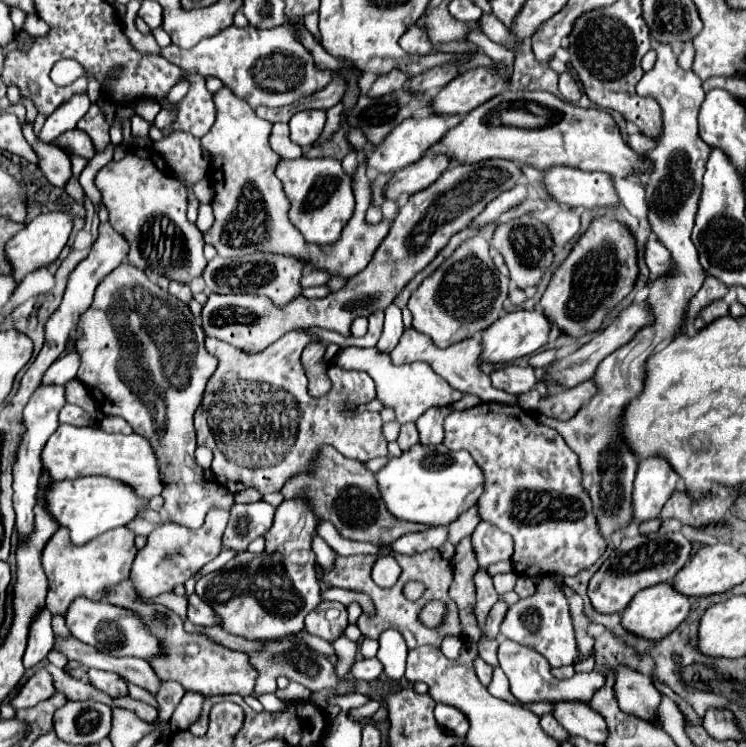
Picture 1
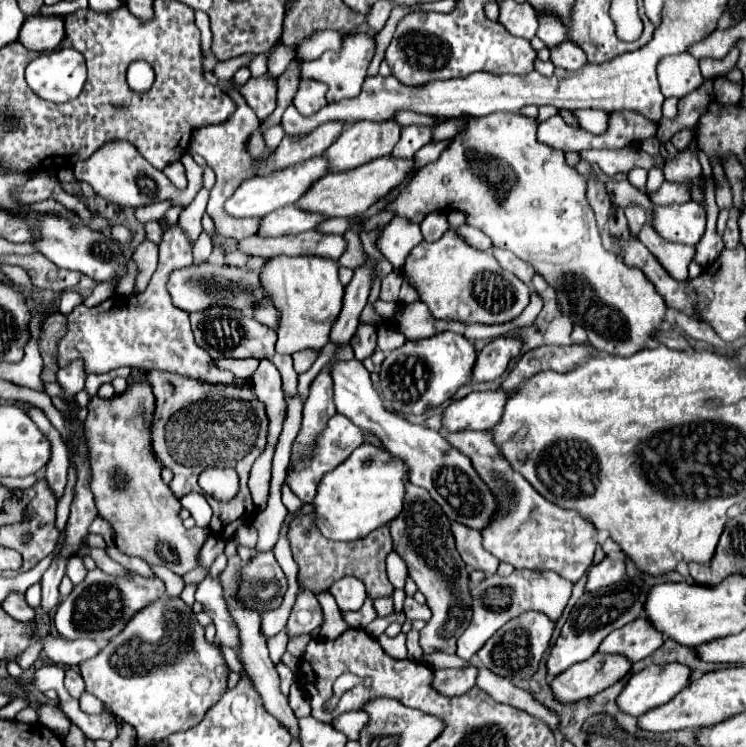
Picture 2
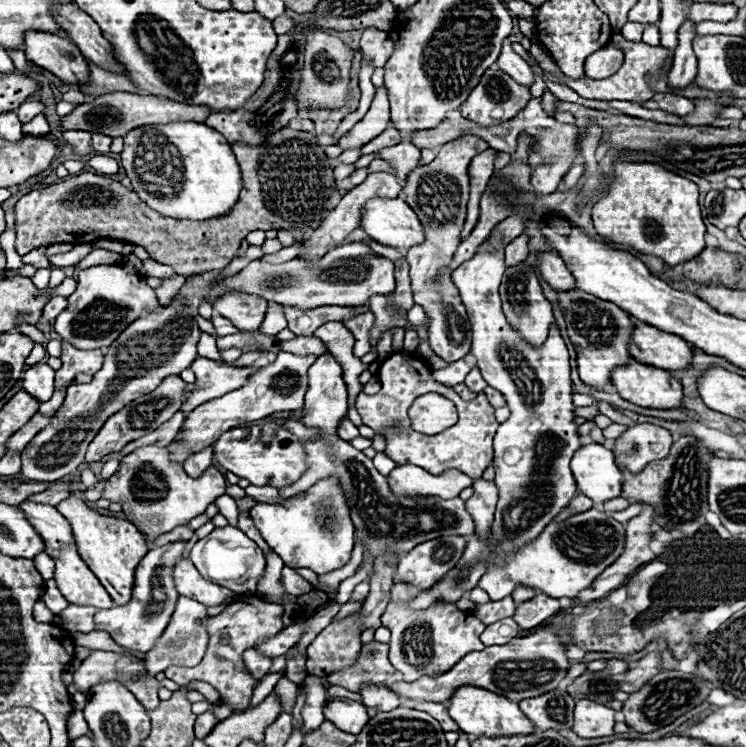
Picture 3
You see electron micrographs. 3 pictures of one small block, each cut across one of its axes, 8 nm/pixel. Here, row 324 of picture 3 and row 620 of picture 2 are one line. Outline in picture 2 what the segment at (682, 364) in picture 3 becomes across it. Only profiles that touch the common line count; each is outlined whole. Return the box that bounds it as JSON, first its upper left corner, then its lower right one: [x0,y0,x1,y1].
[598,618,664,662]

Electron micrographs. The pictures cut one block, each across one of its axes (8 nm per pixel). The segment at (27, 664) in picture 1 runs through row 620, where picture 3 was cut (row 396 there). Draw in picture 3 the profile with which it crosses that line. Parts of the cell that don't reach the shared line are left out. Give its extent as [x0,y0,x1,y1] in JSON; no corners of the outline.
[24,364,54,402]

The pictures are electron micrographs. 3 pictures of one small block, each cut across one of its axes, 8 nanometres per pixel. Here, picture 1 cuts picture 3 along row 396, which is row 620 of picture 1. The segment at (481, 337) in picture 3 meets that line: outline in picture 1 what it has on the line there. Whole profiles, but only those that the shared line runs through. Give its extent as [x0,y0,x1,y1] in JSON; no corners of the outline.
[500,578,578,666]

